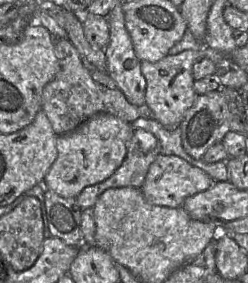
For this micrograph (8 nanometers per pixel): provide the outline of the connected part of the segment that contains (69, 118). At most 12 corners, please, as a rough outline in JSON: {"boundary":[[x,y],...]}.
{"boundary":[[54,38],[60,71],[41,108],[57,135],[97,113],[153,119],[108,72],[86,68],[68,38]]}

